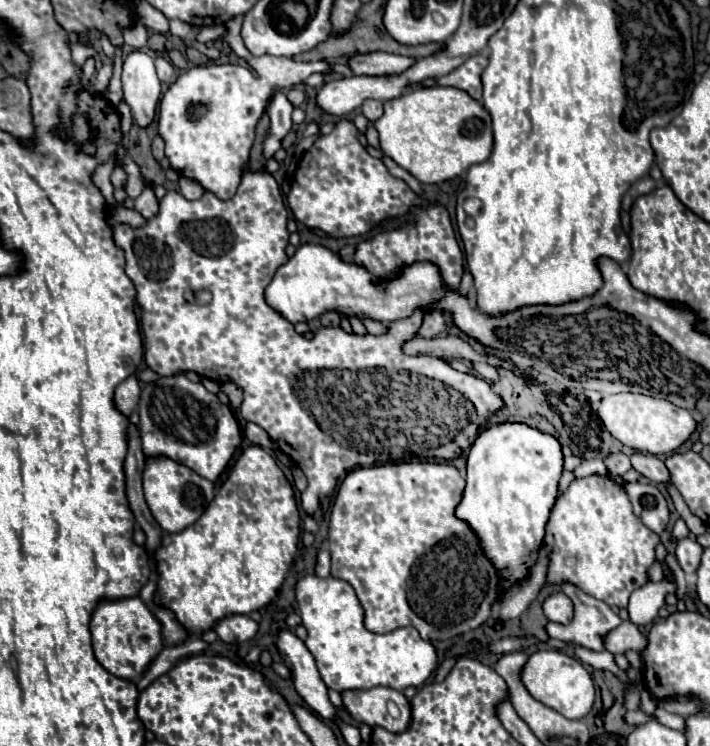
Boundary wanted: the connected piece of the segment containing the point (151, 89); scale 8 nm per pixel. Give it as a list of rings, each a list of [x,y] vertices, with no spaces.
[[[131,52],[123,62],[123,100],[129,104],[137,126],[147,128],[157,118],[161,82],[153,58],[143,52]]]

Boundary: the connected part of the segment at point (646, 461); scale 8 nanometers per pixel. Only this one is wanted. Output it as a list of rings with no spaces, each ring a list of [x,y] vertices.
[[[635,452],[631,456],[631,464],[633,464],[633,468],[641,476],[645,476],[653,484],[659,484],[659,482],[667,484],[667,482],[671,482],[671,474],[669,474],[665,462],[661,458],[657,458],[657,456],[645,456],[645,454]]]

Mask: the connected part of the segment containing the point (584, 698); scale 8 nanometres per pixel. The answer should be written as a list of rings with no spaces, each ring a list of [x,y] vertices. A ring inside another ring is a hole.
[[[539,650],[531,654],[527,664],[523,666],[523,684],[537,702],[573,720],[585,718],[595,706],[595,686],[591,674],[577,658],[571,658],[557,650]]]

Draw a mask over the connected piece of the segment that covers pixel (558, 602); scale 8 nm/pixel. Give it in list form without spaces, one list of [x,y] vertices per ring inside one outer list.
[[[555,592],[545,598],[543,612],[545,612],[547,620],[551,620],[551,622],[569,624],[573,618],[573,602],[563,592]]]

